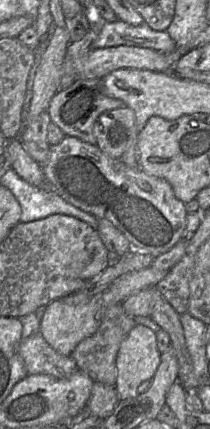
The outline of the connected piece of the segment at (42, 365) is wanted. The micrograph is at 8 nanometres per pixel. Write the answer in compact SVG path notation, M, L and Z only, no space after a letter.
M40 332L21 339L18 353L28 374L47 374L56 378L67 378L78 370L70 356L55 351Z

